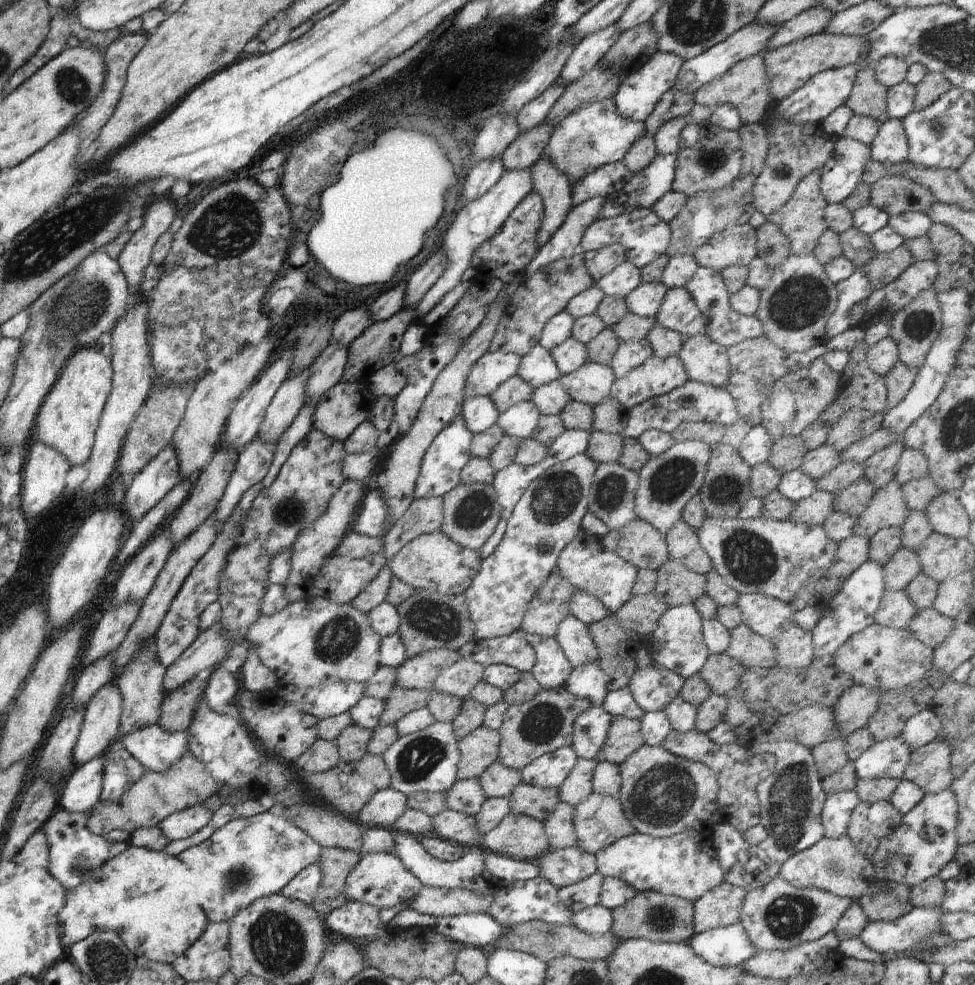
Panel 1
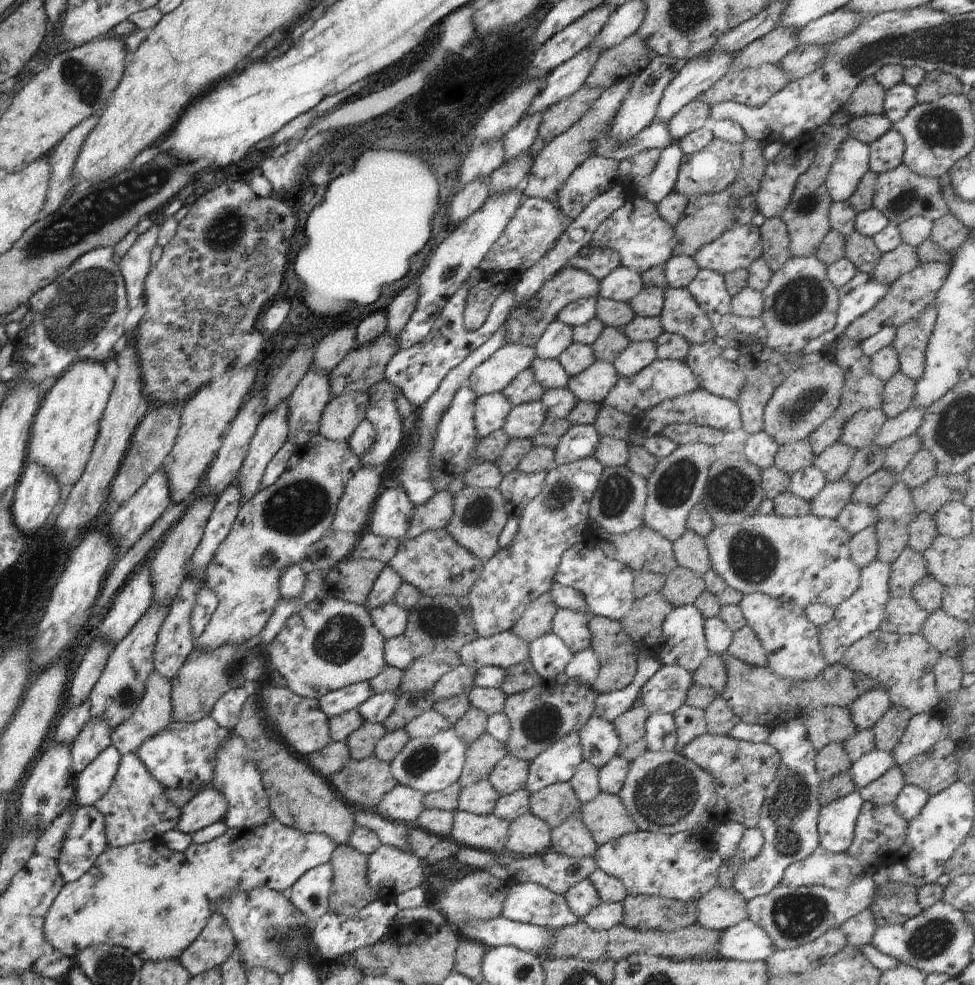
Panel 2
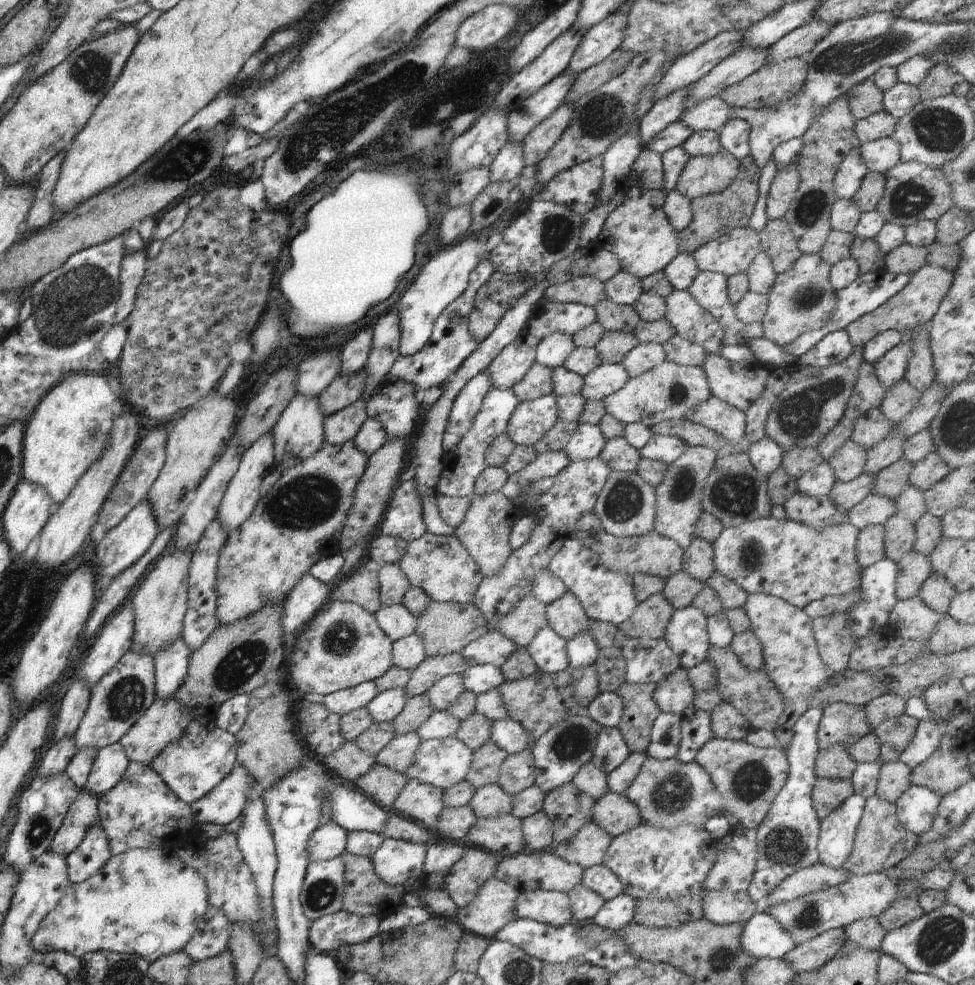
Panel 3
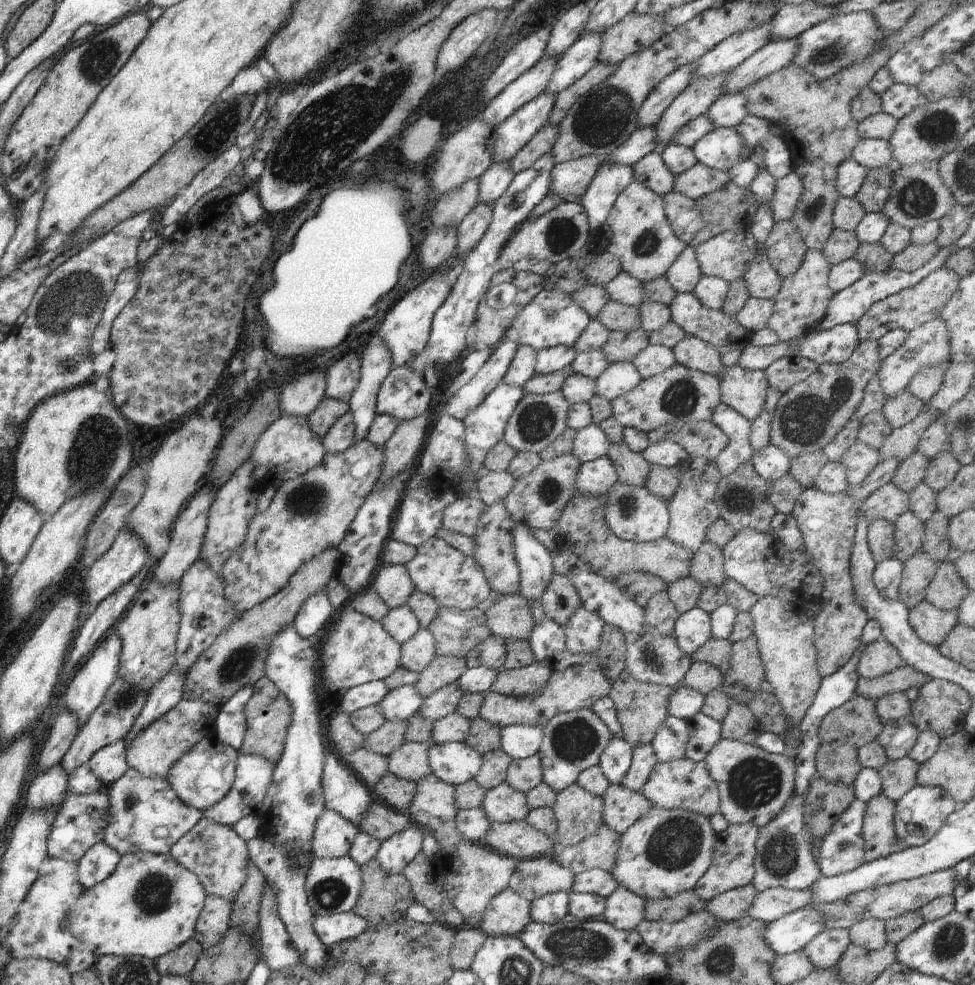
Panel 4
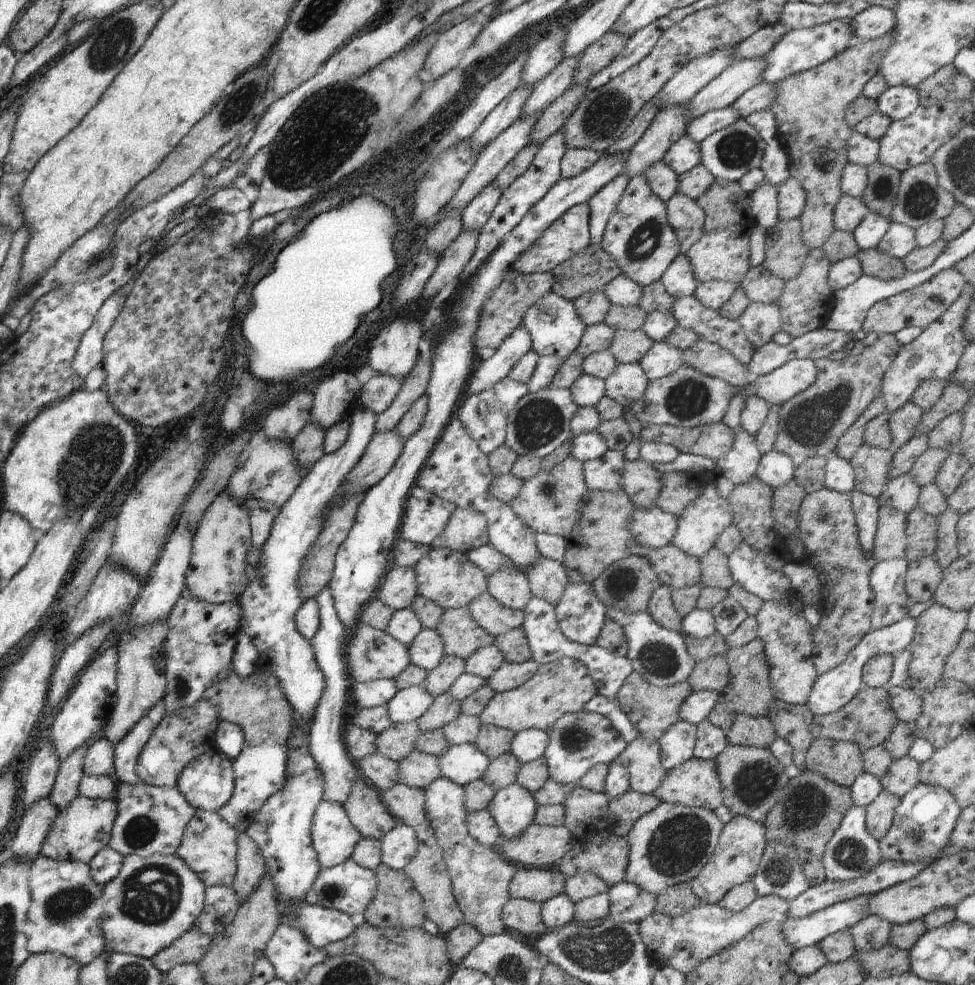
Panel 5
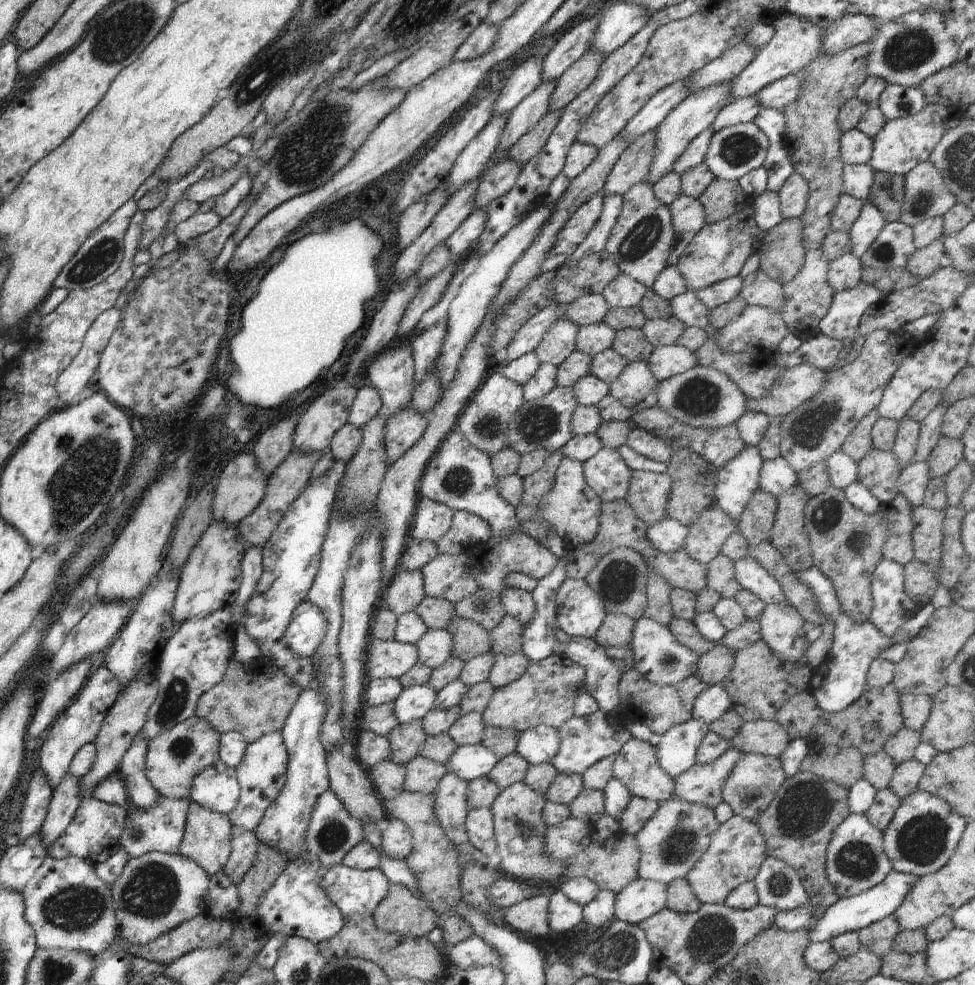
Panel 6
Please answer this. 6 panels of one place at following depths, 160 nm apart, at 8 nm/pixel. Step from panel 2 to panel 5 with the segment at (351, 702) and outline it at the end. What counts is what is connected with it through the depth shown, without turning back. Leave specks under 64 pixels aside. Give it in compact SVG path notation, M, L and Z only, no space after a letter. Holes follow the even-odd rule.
M376 679L363 683L353 682L350 688L358 709L386 705L398 692L393 679Z

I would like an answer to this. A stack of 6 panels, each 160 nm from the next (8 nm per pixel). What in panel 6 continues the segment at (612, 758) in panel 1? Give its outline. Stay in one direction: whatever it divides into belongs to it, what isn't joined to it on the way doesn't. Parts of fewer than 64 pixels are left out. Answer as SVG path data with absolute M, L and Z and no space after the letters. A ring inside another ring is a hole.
M635 669L627 670L619 683L620 705L618 715L623 722L639 723L652 730L653 734L660 736L668 730L668 727L683 724L693 718L692 708L694 700L706 689L710 688L697 675L686 678L676 685L656 685L644 678Z

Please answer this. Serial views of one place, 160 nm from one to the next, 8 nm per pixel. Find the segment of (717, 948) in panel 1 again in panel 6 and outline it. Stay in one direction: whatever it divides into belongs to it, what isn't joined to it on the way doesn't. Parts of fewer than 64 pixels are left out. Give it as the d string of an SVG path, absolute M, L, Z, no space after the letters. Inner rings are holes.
M892 871L884 878L883 882L876 884L874 888L870 888L870 890L862 892L862 894L856 894L856 896L839 898L836 904L832 904L832 906L822 914L822 918L819 918L820 922L816 922L816 926L814 926L812 930L808 930L810 942L830 941L832 938L841 936L842 934L860 931L868 925L882 920L882 918L886 916L893 915L894 912L902 906L910 890L916 886L916 884L914 884L916 880L918 880L918 877L915 875Z

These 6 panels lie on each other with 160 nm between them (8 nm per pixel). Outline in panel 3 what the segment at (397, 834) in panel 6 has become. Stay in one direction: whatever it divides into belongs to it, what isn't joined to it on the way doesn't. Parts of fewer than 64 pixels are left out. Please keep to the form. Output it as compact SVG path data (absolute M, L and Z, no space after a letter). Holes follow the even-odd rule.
M385 838L371 860L376 874L386 884L411 889L423 877L426 850L424 844Z

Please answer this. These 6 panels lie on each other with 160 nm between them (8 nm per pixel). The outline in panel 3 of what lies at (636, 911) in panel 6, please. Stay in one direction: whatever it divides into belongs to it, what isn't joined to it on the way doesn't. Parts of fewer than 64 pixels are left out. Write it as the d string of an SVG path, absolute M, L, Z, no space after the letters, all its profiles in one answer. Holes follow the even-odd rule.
M620 894L610 901L606 901L600 912L596 914L591 922L601 928L618 932L624 926L633 923L636 914L636 899L626 894Z

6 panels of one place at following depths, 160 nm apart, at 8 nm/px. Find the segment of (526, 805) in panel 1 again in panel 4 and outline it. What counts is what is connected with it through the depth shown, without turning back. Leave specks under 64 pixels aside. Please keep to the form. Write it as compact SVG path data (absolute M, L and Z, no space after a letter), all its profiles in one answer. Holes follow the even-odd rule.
M577 782L561 790L551 809L557 820L558 846L574 846L594 834L603 822L603 797L590 794Z

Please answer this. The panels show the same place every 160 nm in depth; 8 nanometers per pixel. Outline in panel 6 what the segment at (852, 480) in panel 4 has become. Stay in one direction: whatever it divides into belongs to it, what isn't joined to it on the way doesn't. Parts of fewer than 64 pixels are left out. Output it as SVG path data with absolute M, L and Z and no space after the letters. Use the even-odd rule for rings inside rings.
M871 449L857 463L857 482L860 482L882 505L898 494L898 478L902 468L896 456L888 451Z

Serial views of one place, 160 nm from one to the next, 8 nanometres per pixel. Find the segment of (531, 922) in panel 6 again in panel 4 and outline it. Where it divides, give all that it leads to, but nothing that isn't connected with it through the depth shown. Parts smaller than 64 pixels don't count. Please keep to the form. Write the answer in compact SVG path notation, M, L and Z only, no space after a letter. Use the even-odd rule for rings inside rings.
M506 887L491 898L477 926L488 936L516 936L532 921L530 907L531 901Z

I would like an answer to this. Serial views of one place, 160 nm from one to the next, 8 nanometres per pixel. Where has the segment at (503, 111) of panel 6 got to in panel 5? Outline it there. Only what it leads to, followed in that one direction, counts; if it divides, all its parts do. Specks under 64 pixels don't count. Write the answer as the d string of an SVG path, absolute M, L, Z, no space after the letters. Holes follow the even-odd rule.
M558 30L550 34L548 38L540 40L530 51L524 70L521 74L521 85L536 84L547 74L550 74L557 64L565 57L563 46L565 43L566 30Z

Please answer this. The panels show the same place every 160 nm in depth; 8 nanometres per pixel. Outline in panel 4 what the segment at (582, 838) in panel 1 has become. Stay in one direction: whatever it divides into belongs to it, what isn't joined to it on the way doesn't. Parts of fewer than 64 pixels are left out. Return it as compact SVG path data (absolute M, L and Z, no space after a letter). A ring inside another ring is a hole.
M610 785L603 794L603 822L621 835L652 806L640 793L622 785Z

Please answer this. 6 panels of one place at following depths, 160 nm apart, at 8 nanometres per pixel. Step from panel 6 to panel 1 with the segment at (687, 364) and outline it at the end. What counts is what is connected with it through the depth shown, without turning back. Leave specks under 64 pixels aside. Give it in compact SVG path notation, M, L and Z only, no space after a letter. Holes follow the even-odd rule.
M646 339L621 341L609 366L612 367L613 375L616 379L622 378L633 368L646 362L647 358L652 355L652 347Z

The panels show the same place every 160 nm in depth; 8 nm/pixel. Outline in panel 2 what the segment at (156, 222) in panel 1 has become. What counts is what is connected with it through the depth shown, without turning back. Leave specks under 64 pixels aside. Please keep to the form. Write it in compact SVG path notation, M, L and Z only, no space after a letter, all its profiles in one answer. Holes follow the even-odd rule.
M152 223L152 226L143 234L138 235L130 250L118 259L119 269L125 280L127 301L130 308L138 306L143 299L145 278L151 271L150 253L157 245L161 224Z

